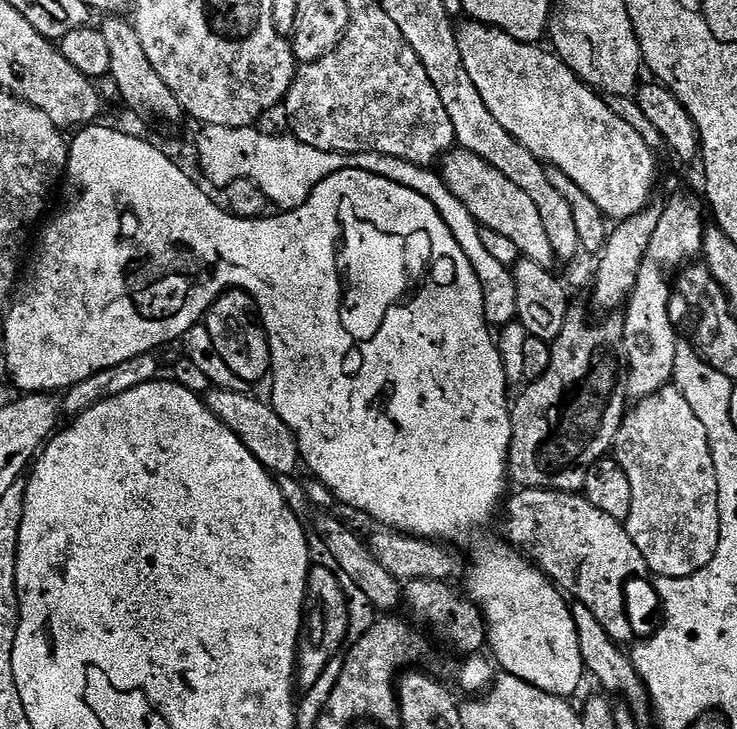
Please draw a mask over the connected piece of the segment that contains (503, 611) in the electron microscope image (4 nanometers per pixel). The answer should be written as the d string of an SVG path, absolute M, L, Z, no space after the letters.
M504 544L482 545L462 576L463 591L468 599L473 600L480 609L480 615L484 617L487 647L492 647L491 655L495 663L499 667L501 664L504 667L501 669L507 675L522 678L522 682L530 682L530 686L538 686L538 690L546 690L546 694L572 698L579 690L580 683L586 680L586 673L582 650L578 650L578 630L574 626L569 601L565 593L561 592L533 561L521 555L515 547Z

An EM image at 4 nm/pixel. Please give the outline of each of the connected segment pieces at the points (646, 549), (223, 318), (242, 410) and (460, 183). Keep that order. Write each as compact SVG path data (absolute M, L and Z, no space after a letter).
M675 386L663 388L654 394L650 394L646 399L635 401L631 405L630 411L625 415L616 435L614 458L620 463L622 470L626 470L626 478L630 478L630 498L632 501L630 502L630 514L626 521L626 527L630 538L634 542L634 546L638 546L638 550L642 554L645 569L649 573L653 572L653 577L659 578L665 576L666 578L674 578L677 580L678 578L693 576L695 572L705 568L716 557L718 542L720 541L718 478L714 470L714 458L710 454L710 442L706 434L706 426L702 426L702 422L698 422L698 414L694 414L690 402L686 402L686 398L680 393L679 388Z
M239 290L222 292L220 297L208 306L206 325L214 340L215 349L238 378L249 386L255 386L259 380L269 379L272 371L272 355L268 335L252 295Z
M213 387L212 393L206 396L208 409L215 414L218 419L225 424L233 434L258 458L258 462L263 468L275 474L277 477L292 476L296 472L296 467L301 467L300 447L296 445L296 435L278 418L278 414L273 410L271 403L255 400L254 395L249 393L228 392L226 389Z
M456 146L447 156L443 157L442 175L450 194L470 210L470 214L481 228L489 228L503 237L510 238L520 251L521 257L530 262L538 262L538 266L551 269L557 263L553 246L550 246L549 235L542 226L541 215L534 206L533 199L519 186L514 186L505 174L496 170L489 162L478 154Z

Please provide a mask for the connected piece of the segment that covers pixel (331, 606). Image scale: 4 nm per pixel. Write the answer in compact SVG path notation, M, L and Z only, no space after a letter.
M313 563L308 569L308 599L304 610L304 627L300 630L300 645L296 651L296 683L301 693L310 691L316 685L326 666L330 666L330 662L345 651L350 640L350 614L344 587L337 569L324 564Z

